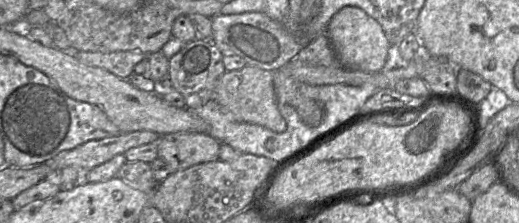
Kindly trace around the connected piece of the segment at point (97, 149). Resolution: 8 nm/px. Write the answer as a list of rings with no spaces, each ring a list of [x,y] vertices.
[[[130,131],[100,140],[91,140],[74,149],[60,152],[46,163],[54,171],[68,166],[77,166],[85,171],[124,154],[131,148],[156,143],[160,135],[151,131]]]

